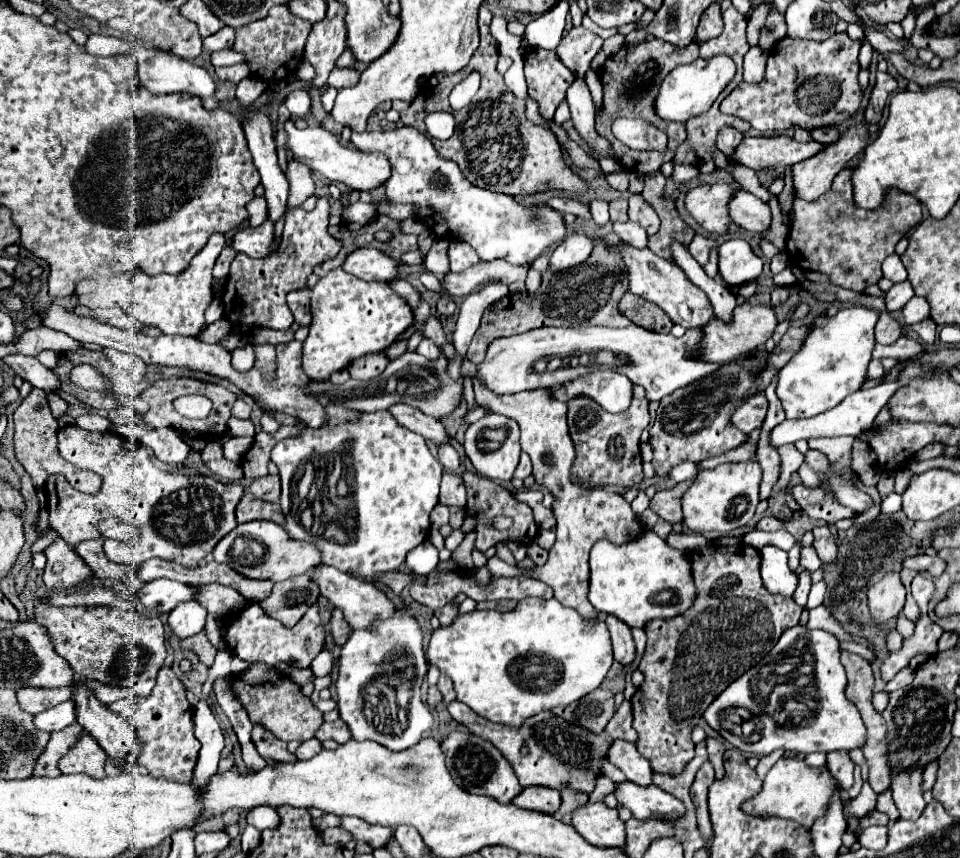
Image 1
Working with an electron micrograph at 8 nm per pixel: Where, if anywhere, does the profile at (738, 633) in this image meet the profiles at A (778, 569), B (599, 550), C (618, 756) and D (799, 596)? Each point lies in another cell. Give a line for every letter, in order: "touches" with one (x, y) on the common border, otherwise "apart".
A: touches (763, 582)
B: touches (690, 605)
C: touches (643, 756)
D: touches (796, 603)

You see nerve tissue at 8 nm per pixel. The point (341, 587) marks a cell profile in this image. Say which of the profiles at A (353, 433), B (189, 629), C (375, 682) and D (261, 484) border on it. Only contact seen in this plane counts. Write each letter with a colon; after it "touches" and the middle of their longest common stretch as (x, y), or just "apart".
A: touches (345, 572)
B: apart
C: touches (375, 616)
D: apart

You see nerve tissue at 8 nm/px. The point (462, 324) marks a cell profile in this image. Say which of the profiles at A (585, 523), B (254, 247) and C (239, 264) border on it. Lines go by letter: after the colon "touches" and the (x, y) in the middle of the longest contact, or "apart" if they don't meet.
A: touches (461, 367)
B: apart
C: apart

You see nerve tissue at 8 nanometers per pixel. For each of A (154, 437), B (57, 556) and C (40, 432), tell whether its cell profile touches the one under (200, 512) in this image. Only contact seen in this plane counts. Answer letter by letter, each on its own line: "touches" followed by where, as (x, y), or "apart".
A: touches (143, 443)
B: touches (65, 541)
C: touches (77, 467)

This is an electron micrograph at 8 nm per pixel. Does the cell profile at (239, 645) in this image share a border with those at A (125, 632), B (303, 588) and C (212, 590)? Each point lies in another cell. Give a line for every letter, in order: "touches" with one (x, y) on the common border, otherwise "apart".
A: apart
B: touches (280, 621)
C: touches (236, 609)

